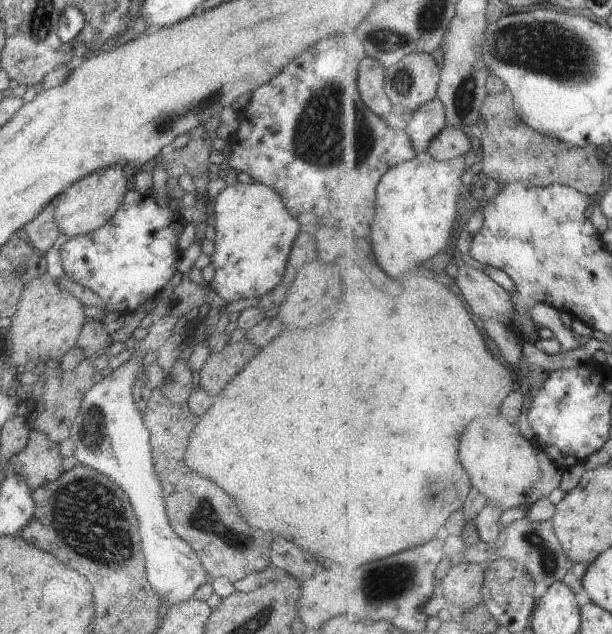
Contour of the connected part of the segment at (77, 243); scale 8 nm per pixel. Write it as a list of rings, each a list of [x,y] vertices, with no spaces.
[[[127,190],[120,210],[114,213],[106,225],[88,235],[72,237],[60,247],[59,257],[64,276],[90,289],[102,300],[105,308],[102,307],[97,319],[101,321],[108,312],[118,312],[122,316],[141,309],[146,301],[154,298],[171,281],[177,271],[177,261],[182,255],[178,239],[187,222],[187,213],[184,207],[172,209],[166,201],[159,203],[152,196]]]

